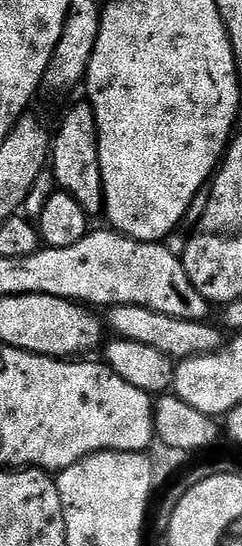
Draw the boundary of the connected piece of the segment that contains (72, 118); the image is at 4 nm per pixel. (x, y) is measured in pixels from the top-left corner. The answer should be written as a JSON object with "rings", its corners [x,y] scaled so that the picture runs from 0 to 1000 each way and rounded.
{"rings":[[[314,190],[248,220],[248,236],[227,236],[207,288],[207,313],[231,328],[244,350],[289,355],[322,377],[368,392],[430,386],[430,335],[413,310],[413,247],[397,211],[376,190]]]}

